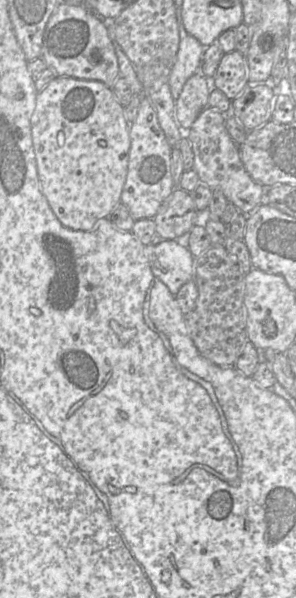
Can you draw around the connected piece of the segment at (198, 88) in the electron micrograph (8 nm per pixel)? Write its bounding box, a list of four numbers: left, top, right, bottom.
[175,73,213,130]

